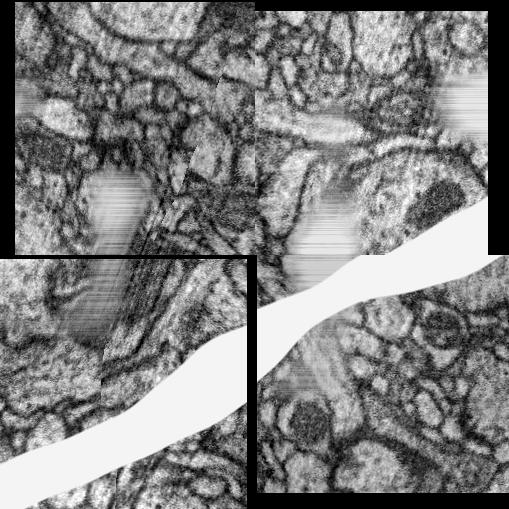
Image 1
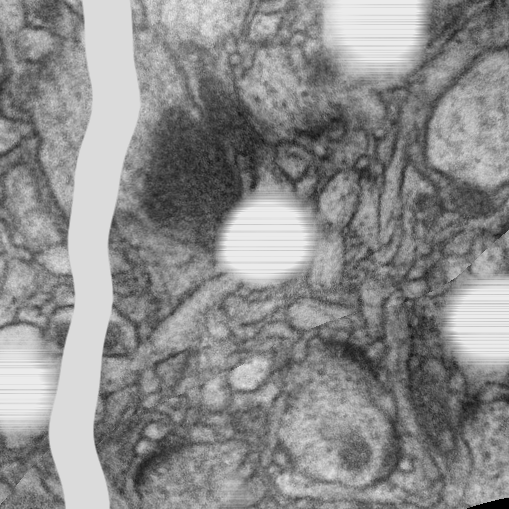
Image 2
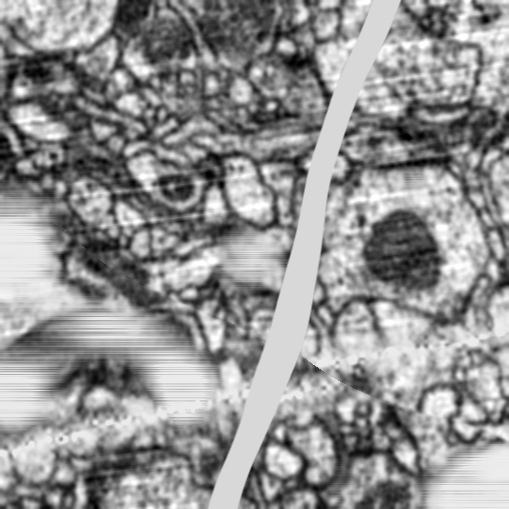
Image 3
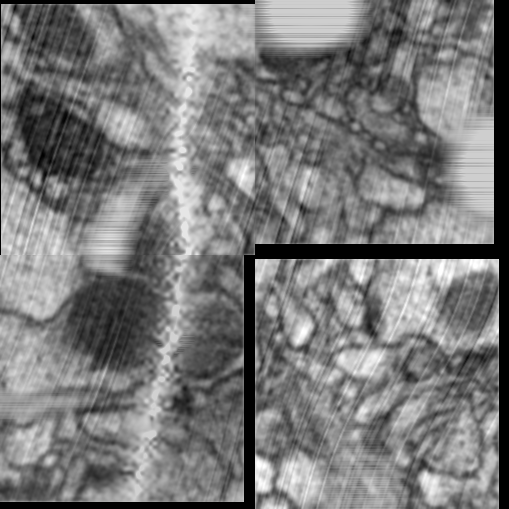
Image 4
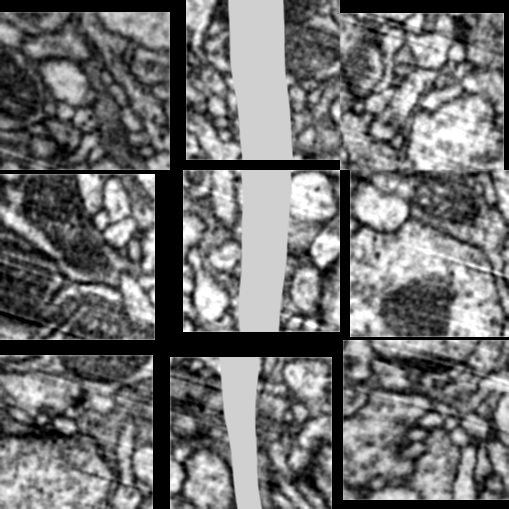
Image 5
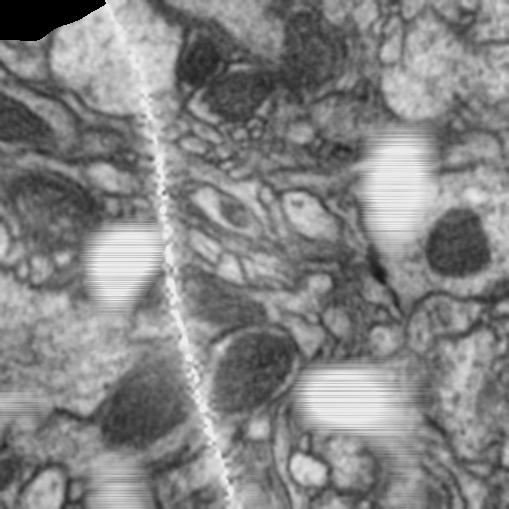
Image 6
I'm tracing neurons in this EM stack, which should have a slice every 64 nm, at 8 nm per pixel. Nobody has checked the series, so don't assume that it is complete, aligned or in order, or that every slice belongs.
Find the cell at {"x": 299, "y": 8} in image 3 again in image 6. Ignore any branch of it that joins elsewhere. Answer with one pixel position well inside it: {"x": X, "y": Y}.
{"x": 366, "y": 14}

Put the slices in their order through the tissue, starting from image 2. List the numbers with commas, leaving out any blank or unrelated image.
2, 1, 4, 5, 6, 3

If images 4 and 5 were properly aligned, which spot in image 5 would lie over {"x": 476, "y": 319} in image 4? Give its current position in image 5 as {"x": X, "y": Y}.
{"x": 427, "y": 324}

